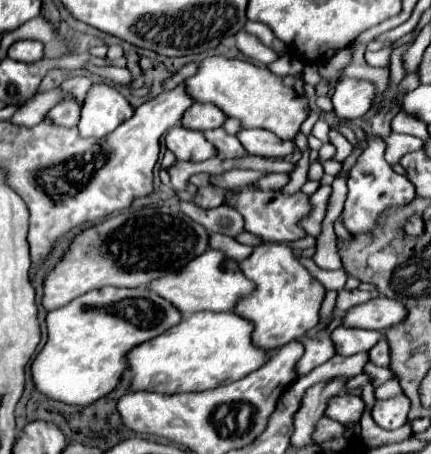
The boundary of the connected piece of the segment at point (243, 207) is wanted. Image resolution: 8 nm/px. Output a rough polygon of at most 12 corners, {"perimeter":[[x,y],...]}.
{"perimeter":[[239,187],[227,199],[267,243],[305,237],[309,197]]}

